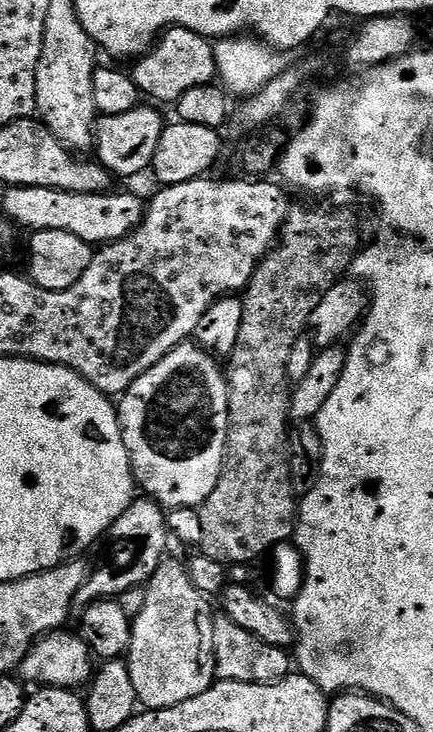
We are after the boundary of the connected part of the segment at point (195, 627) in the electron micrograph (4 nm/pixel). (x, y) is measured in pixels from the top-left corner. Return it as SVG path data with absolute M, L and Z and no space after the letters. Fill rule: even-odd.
M161 560L158 570L147 582L146 606L142 614L134 617L132 622L132 641L126 653L130 678L134 681L136 699L145 709L178 706L194 694L202 694L217 679L216 651L214 650L214 611L209 597L199 592L190 578L187 567L176 560Z

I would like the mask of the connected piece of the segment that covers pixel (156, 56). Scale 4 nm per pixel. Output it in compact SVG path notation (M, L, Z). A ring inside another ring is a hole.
M185 28L167 29L157 39L155 45L135 61L136 69L131 69L132 81L140 87L141 93L157 105L175 105L194 86L213 83L216 75L216 55L209 37L200 36Z

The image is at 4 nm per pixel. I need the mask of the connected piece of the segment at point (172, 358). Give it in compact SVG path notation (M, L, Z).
M195 342L179 344L177 348L170 350L170 354L166 354L166 358L162 358L154 366L150 366L150 370L146 370L146 374L142 374L119 397L118 415L122 442L126 446L126 454L132 463L133 477L139 491L145 497L155 500L165 510L171 510L171 508L177 508L177 510L199 509L200 505L206 502L206 498L210 498L210 494L214 494L214 486L218 486L218 478L224 469L224 455L228 449L228 377L225 369L219 368L216 364L219 364L217 357L213 356L211 352L204 351L199 344Z

